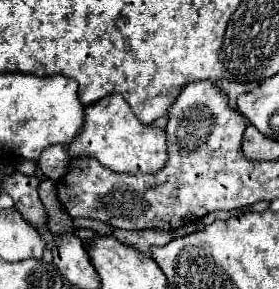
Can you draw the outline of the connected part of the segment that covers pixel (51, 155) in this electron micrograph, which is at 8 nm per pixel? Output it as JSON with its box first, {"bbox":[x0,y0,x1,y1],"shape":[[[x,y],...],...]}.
{"bbox":[38,146,68,180],"shape":[[[48,146],[42,156],[38,158],[38,166],[42,168],[42,172],[46,174],[46,178],[50,180],[60,180],[62,174],[66,174],[66,166],[68,166],[68,152],[64,146]]]}

